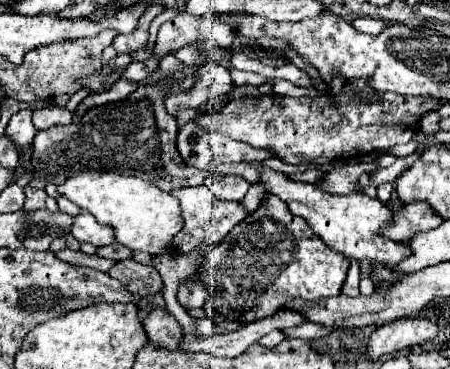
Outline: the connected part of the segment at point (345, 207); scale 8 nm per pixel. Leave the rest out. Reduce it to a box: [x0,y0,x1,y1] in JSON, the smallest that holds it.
[258,167,412,285]

